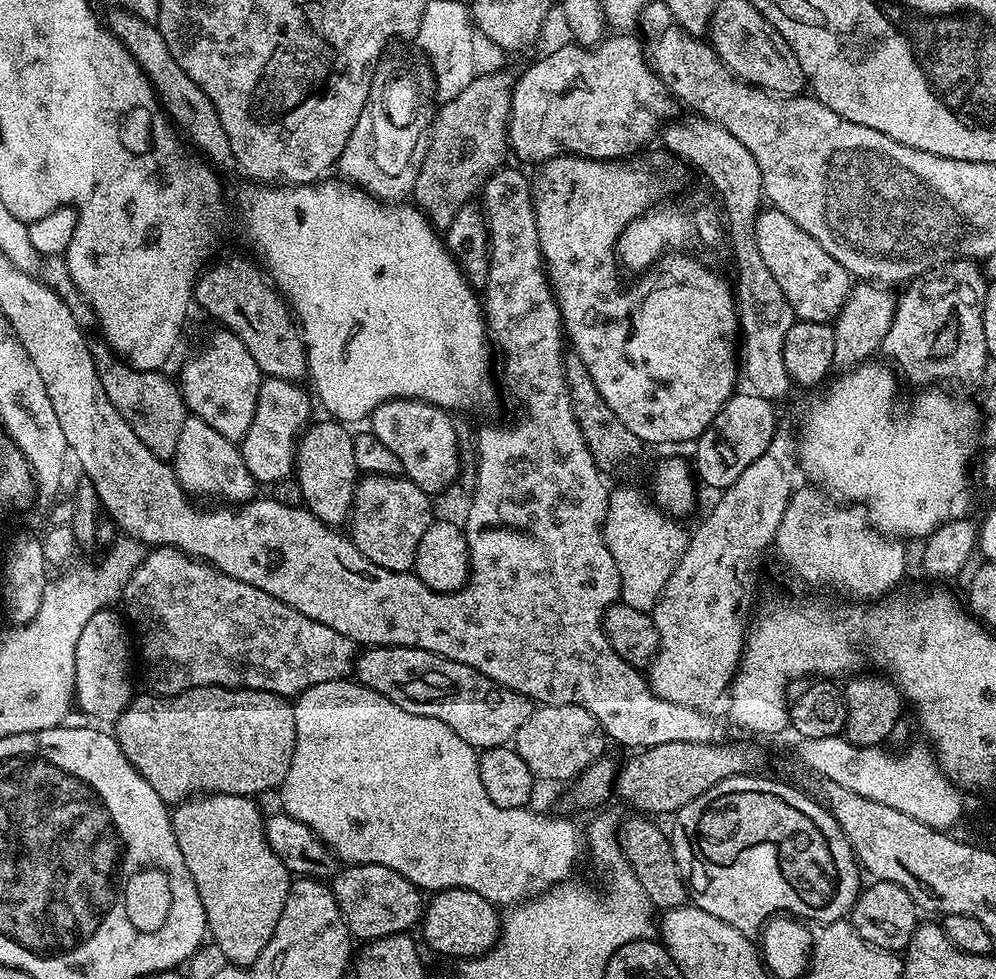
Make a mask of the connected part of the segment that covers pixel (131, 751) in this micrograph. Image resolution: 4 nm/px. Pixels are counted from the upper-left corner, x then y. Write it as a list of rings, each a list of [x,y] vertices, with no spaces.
[[[207,684],[201,688],[191,688],[185,692],[180,692],[177,696],[158,696],[147,694],[148,696],[133,695],[128,703],[128,709],[114,722],[114,735],[122,754],[154,786],[157,794],[164,799],[165,804],[175,806],[185,800],[201,794],[234,794],[235,796],[250,796],[256,798],[261,792],[279,789],[286,778],[286,770],[290,770],[290,758],[294,758],[294,746],[296,745],[296,727],[294,726],[294,710],[292,704],[283,696],[275,696],[273,692],[263,692],[253,688],[223,688],[217,684]]]

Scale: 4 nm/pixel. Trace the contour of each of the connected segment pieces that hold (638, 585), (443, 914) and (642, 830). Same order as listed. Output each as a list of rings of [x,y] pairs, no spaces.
[[[613,487],[608,493],[602,531],[610,554],[614,554],[614,566],[618,566],[620,600],[626,606],[634,606],[634,610],[651,613],[686,550],[690,532],[679,519],[656,507],[645,493],[644,496],[636,488]]]
[[[448,888],[445,892],[435,893],[427,901],[422,921],[424,940],[434,951],[441,952],[444,956],[485,956],[496,945],[496,939],[500,936],[501,919],[497,905],[482,898],[482,894],[474,890]]]
[[[632,814],[629,820],[621,819],[618,824],[620,849],[626,862],[634,870],[638,883],[641,884],[653,909],[667,910],[685,907],[690,893],[683,874],[678,870],[678,862],[674,858],[669,833],[665,829],[663,832],[652,820],[655,819],[644,814]]]

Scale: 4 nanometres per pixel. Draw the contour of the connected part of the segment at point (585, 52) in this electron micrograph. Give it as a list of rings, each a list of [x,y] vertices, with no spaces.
[[[632,34],[609,35],[595,47],[568,42],[545,60],[536,60],[515,81],[512,113],[508,119],[508,142],[514,156],[533,160],[536,166],[556,156],[575,154],[591,160],[619,160],[639,153],[643,144],[657,139],[658,133],[677,115],[678,104],[646,59],[646,48]]]

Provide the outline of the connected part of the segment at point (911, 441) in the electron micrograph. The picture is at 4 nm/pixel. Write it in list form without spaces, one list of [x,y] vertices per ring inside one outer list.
[[[872,358],[856,368],[847,369],[836,381],[831,381],[832,389],[825,394],[824,400],[820,400],[804,416],[804,421],[800,424],[798,431],[798,464],[809,476],[813,485],[819,486],[827,495],[840,502],[851,502],[863,506],[868,512],[871,527],[877,532],[893,538],[905,538],[904,536],[921,536],[927,538],[936,532],[943,524],[948,524],[951,520],[959,520],[967,517],[968,503],[972,496],[968,493],[968,463],[972,460],[972,455],[976,452],[976,447],[980,444],[980,412],[968,400],[959,400],[956,396],[951,396],[948,392],[936,392],[940,390],[924,390],[920,397],[904,409],[896,401],[896,376],[887,363],[879,364],[879,359]]]

